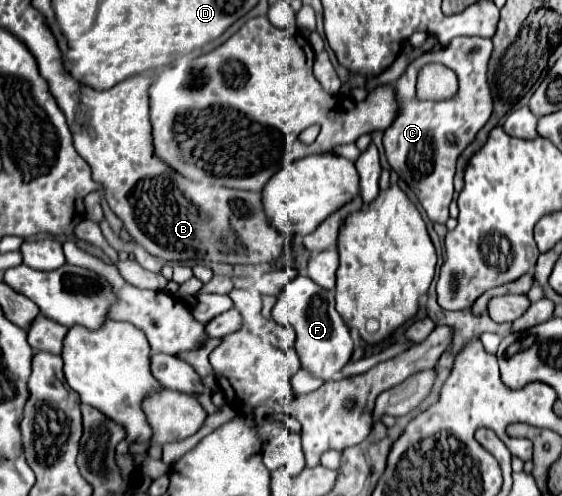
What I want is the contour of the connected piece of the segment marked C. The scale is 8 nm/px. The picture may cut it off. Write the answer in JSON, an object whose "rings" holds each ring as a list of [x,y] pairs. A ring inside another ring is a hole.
{"rings":[[[457,37],[439,51],[431,51],[417,57],[395,83],[395,99],[399,105],[399,113],[383,133],[385,157],[389,165],[399,173],[399,177],[415,191],[419,203],[423,205],[427,217],[433,223],[445,223],[449,219],[449,203],[453,199],[453,175],[457,157],[475,139],[477,131],[487,123],[493,111],[493,101],[487,83],[489,55],[491,39]],[[427,63],[441,63],[455,71],[459,83],[455,97],[447,101],[417,99],[415,93],[417,69],[421,69]]]}

